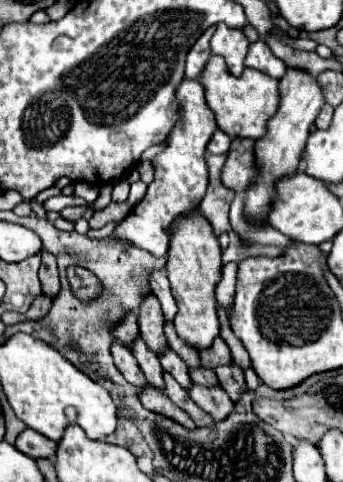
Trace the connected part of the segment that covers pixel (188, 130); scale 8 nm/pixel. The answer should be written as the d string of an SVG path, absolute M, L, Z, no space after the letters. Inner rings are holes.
M184 78L176 88L176 100L180 102L180 118L170 132L166 148L152 158L154 180L148 186L144 200L138 202L114 230L114 236L120 240L128 240L130 244L144 248L154 256L166 256L170 244L170 228L176 218L188 216L198 208L208 182L208 170L204 162L206 144L218 128L214 114L206 106L204 88L198 80Z

